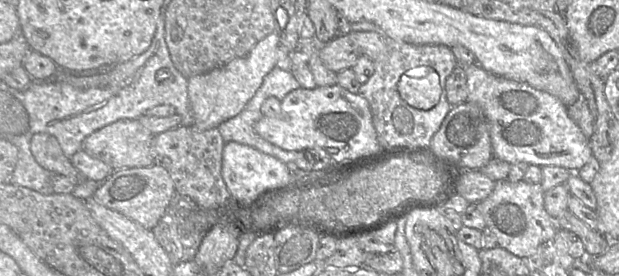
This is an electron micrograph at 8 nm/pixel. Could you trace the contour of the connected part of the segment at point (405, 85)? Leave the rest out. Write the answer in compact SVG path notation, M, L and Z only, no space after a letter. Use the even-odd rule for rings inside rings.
M428 67L417 68L417 71L426 70L430 71L428 75L414 75L414 68L410 69L397 84L400 97L411 107L424 111L436 106L442 94L439 74Z

